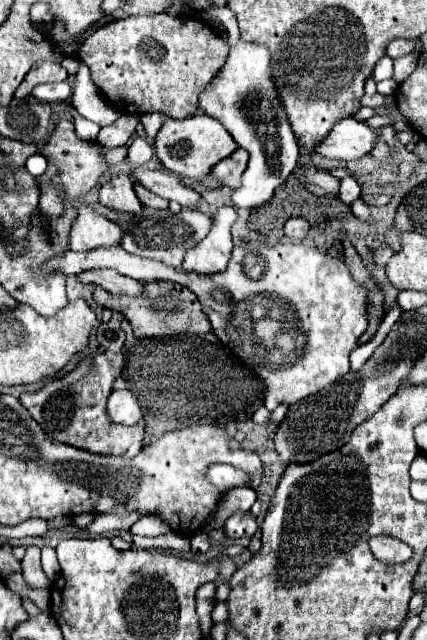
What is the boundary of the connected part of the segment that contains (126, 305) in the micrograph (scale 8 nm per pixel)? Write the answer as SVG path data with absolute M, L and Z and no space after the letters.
M148 281L144 283L144 293L138 297L128 295L112 295L106 293L106 289L96 287L94 289L94 301L102 307L108 307L112 311L122 313L138 339L142 337L166 337L166 335L180 335L180 333L208 333L210 321L206 313L200 307L198 297L188 289L172 281Z

